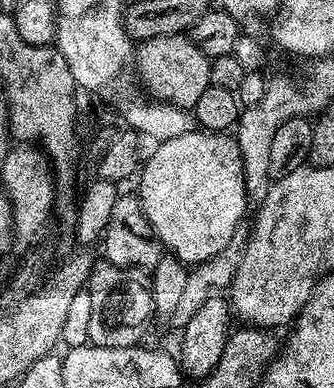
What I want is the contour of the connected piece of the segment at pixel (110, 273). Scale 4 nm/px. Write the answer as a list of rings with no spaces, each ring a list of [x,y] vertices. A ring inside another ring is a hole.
[[[102,259],[90,273],[88,292],[92,299],[92,319],[88,319],[88,342],[96,347],[132,347],[143,340],[146,320],[154,313],[150,277],[140,269],[125,269]]]

